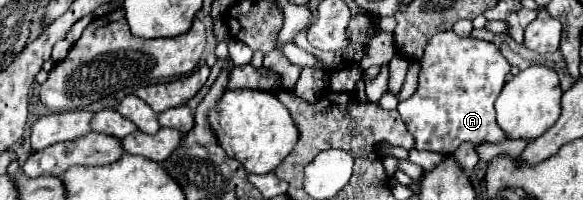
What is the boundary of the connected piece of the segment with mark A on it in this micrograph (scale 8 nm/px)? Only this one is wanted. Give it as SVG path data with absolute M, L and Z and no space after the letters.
M454 30L434 34L420 60L416 92L406 102L398 104L398 112L416 140L416 148L454 154L464 142L504 142L508 136L496 122L494 102L508 72L510 64L496 44L472 36L456 36Z

